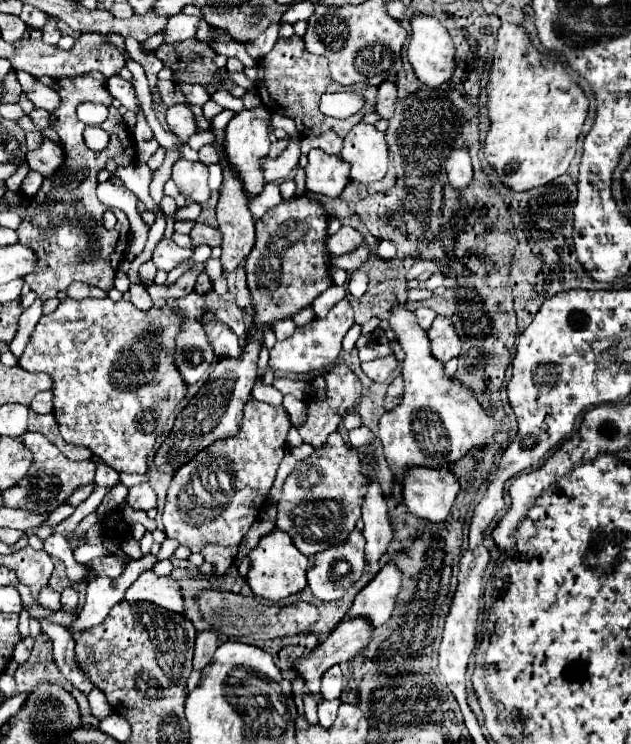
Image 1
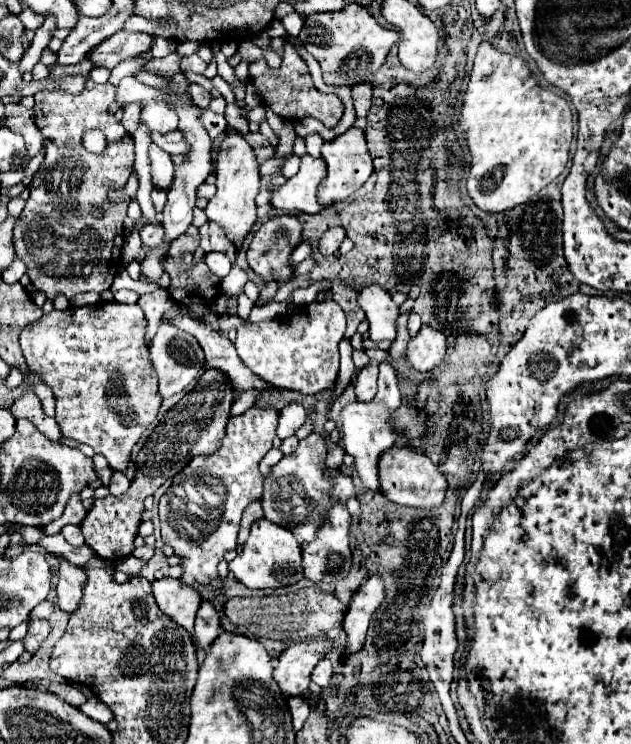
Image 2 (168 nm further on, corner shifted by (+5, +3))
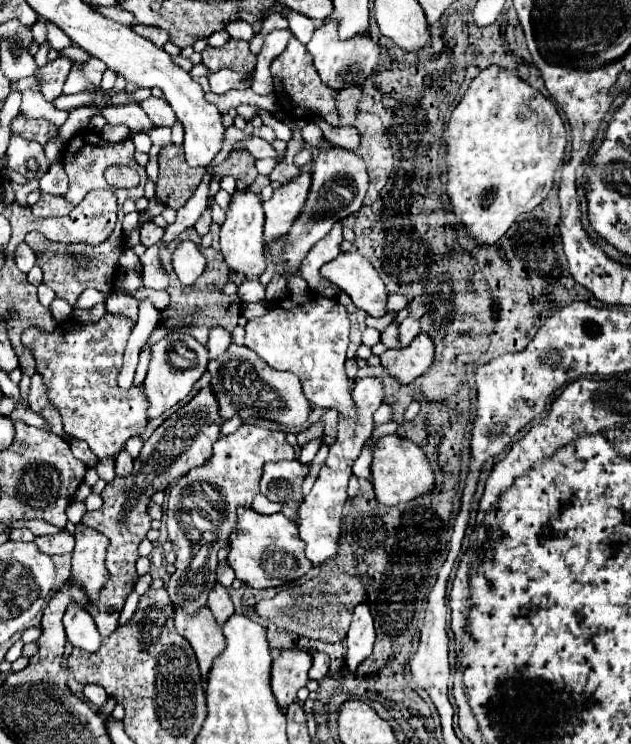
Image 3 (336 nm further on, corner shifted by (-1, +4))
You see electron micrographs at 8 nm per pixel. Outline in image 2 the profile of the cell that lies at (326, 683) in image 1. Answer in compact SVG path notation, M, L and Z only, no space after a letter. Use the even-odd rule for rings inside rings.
M323 658L323 660L315 666L315 670L311 672L311 680L313 680L315 684L319 684L321 688L329 686L329 682L331 682L331 662L329 662L327 658Z

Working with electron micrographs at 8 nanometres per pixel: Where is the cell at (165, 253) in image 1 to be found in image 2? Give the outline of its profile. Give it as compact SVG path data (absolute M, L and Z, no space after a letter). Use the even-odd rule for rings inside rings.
M147 224L139 230L141 234L141 242L147 246L147 248L155 248L155 246L163 246L163 228L161 226L153 226L153 224Z

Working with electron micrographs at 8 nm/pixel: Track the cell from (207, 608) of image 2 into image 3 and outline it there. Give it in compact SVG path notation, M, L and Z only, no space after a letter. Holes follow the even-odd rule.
M215 583L213 591L209 593L207 607L213 611L213 617L215 617L215 621L217 621L219 625L223 625L223 623L235 613L233 603L231 603L231 599L229 599L229 593L227 593L227 589L225 589L221 583Z

